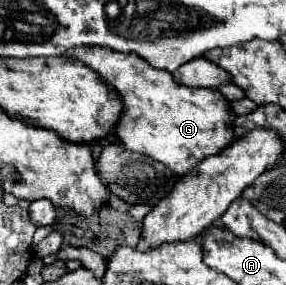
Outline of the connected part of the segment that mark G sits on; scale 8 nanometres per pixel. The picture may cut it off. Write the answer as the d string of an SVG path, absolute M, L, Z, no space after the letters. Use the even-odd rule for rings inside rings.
M69 49L69 55L95 69L109 85L113 85L123 99L125 113L117 123L115 135L125 149L149 155L163 163L175 175L191 173L191 169L205 157L219 153L233 141L231 105L213 89L189 89L177 83L171 73L153 69L133 53L113 53L111 49Z

